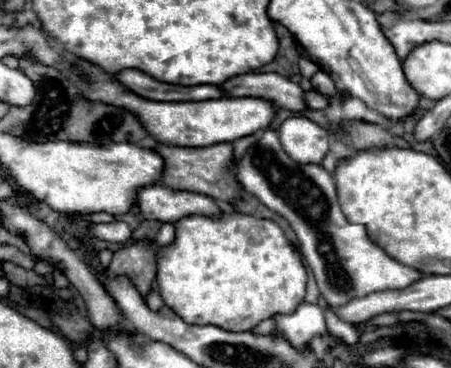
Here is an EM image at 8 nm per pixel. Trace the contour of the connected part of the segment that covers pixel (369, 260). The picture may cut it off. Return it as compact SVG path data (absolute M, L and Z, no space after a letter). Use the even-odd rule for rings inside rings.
M273 129L261 131L257 137L259 137L257 145L253 145L237 163L237 179L247 193L255 195L263 205L267 205L275 213L283 215L291 223L291 227L299 239L299 251L305 257L305 261L309 263L309 267L317 279L319 291L331 307L341 307L341 305L347 305L351 299L365 297L365 295L379 293L379 291L405 289L421 279L421 273L417 269L399 263L381 245L371 241L365 225L353 225L345 219L345 215L341 213L341 207L339 207L335 179L321 165L295 163L283 151L283 147L279 143L279 135Z

